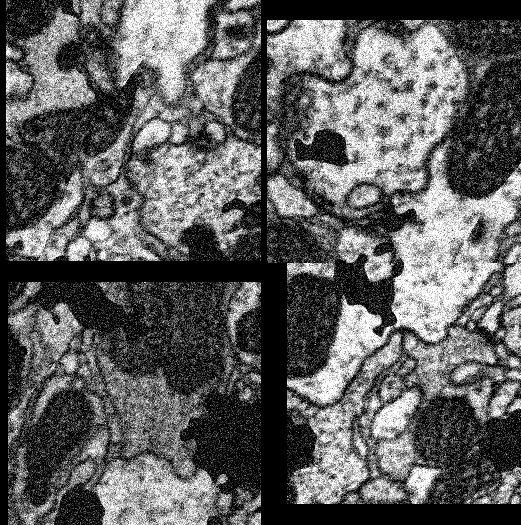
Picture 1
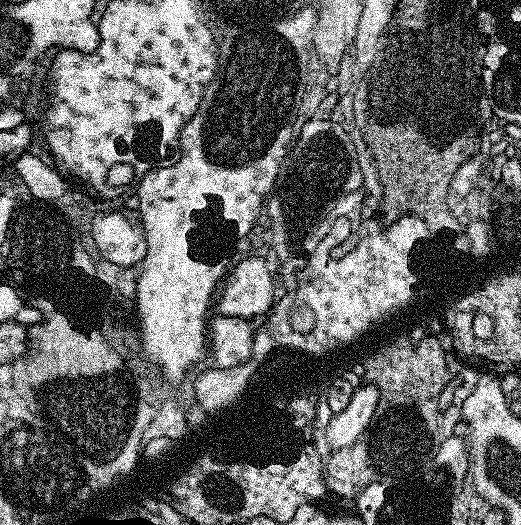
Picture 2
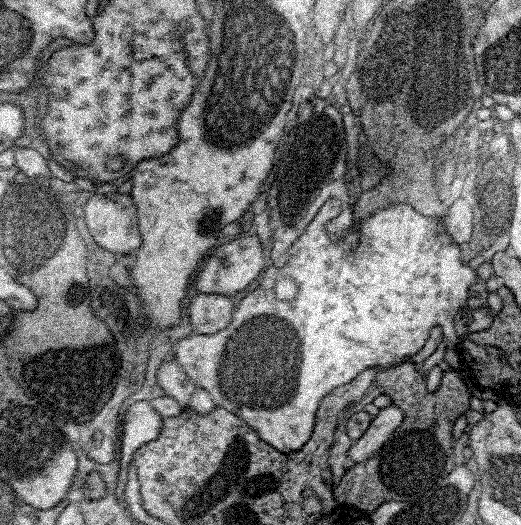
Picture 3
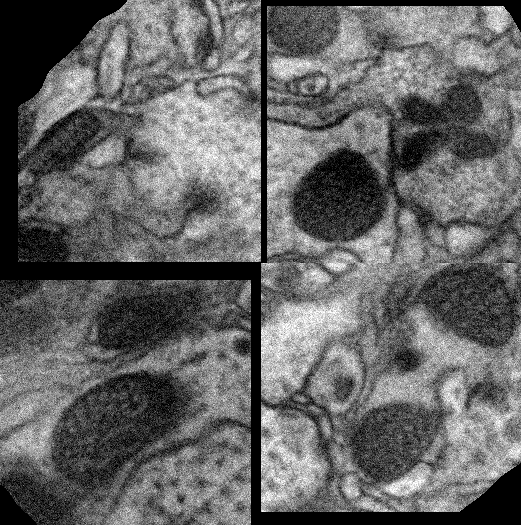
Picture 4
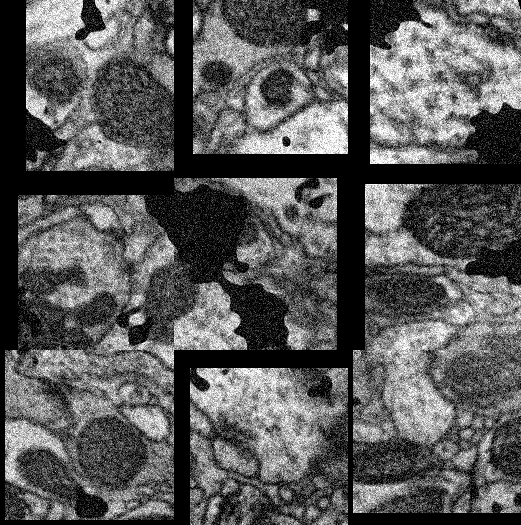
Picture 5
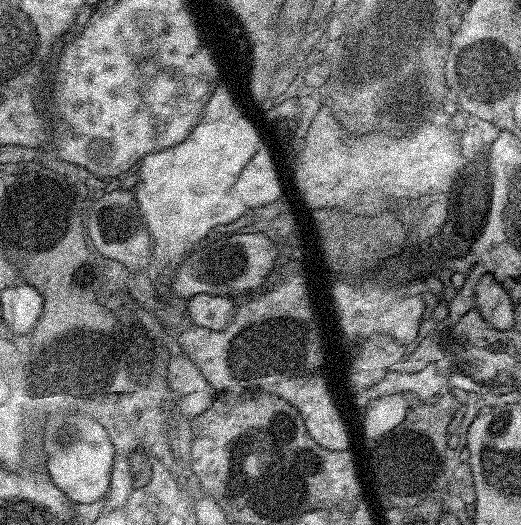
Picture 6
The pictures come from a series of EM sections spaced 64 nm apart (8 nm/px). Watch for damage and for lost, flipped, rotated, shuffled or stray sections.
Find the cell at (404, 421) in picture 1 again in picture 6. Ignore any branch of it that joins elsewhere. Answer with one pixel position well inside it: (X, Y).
(385, 414)

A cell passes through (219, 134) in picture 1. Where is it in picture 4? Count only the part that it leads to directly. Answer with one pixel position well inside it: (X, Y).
(407, 220)

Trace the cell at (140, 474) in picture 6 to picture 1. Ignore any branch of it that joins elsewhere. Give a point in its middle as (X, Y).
(102, 207)

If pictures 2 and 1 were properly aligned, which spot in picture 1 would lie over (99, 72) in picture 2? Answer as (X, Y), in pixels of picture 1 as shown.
(351, 98)

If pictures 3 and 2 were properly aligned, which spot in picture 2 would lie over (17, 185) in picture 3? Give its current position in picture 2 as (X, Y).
(26, 201)

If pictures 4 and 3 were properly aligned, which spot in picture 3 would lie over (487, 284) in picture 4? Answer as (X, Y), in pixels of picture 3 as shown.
(76, 399)

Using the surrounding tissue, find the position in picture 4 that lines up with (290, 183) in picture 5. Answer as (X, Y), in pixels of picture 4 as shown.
(266, 340)

